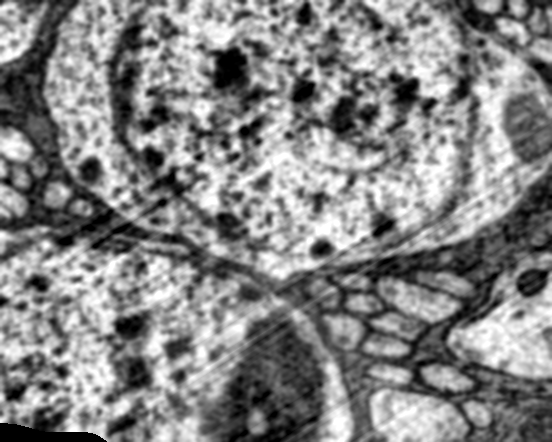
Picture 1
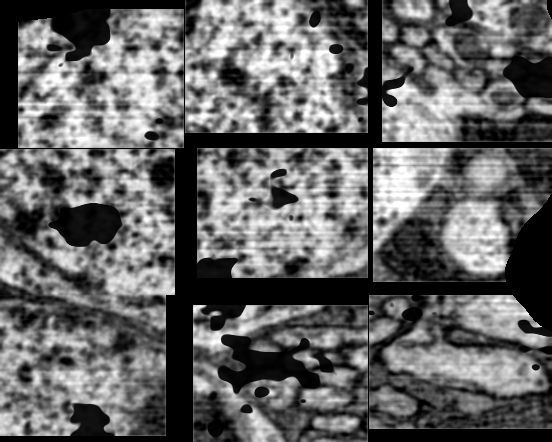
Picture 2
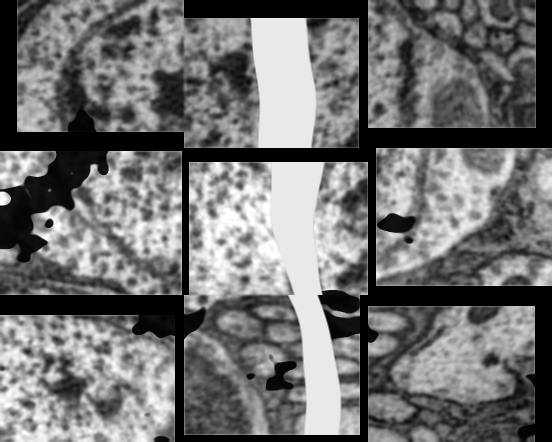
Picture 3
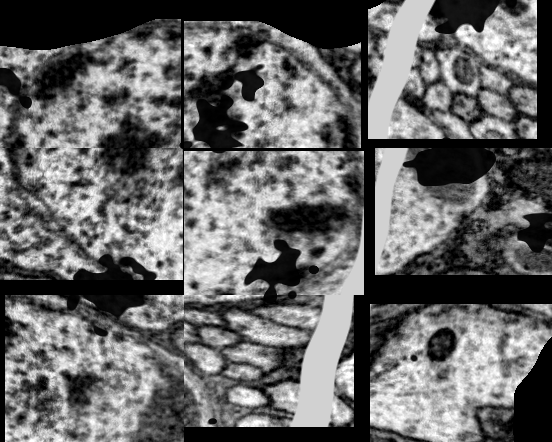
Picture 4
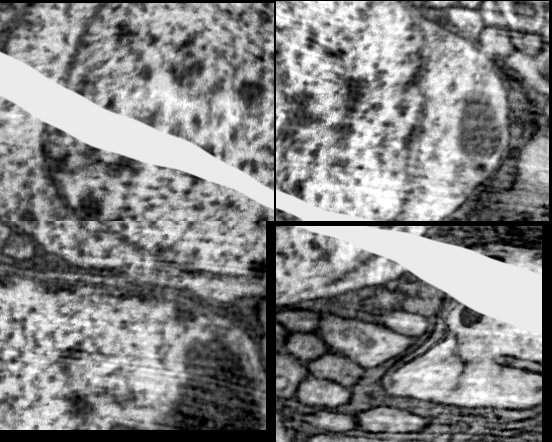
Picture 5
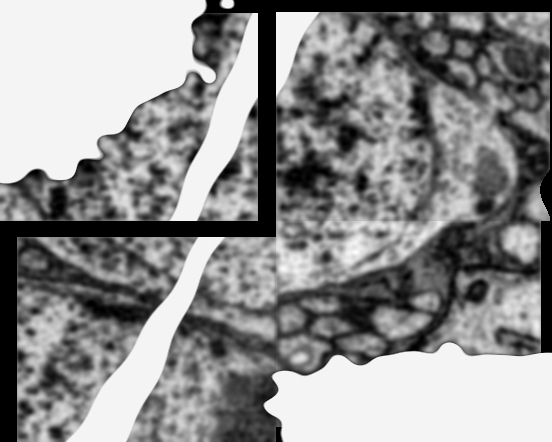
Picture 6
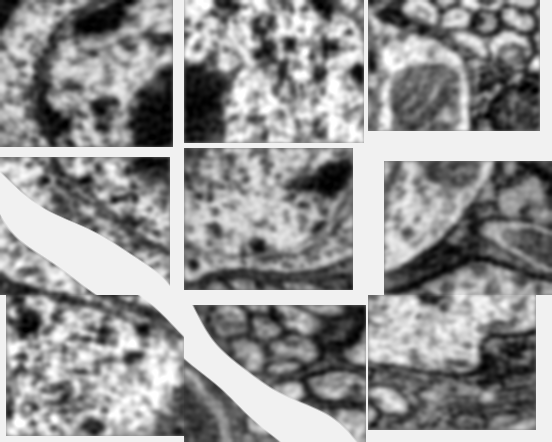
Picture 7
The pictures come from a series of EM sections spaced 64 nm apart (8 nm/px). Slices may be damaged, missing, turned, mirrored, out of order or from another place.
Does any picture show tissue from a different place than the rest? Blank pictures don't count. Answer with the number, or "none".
none

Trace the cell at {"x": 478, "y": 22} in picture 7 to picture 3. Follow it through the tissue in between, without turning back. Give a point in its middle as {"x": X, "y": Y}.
{"x": 503, "y": 43}

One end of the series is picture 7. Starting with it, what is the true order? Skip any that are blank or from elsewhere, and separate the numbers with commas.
7, 4, 3, 1, 5, 6, 2

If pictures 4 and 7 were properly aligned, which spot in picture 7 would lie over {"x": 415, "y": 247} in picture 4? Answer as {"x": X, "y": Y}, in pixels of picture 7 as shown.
{"x": 423, "y": 247}

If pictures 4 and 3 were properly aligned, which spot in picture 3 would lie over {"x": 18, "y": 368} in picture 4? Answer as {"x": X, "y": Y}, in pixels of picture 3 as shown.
{"x": 50, "y": 372}

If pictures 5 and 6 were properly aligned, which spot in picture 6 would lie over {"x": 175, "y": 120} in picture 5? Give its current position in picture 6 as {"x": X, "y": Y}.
{"x": 123, "y": 150}

